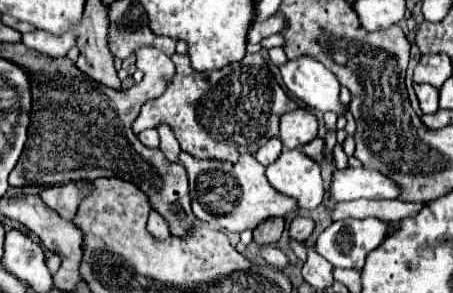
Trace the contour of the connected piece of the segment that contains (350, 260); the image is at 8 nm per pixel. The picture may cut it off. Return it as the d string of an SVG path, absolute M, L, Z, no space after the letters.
M369 216L369 218L347 218L347 220L337 220L333 222L319 238L317 238L317 252L321 256L325 256L333 266L337 268L353 268L353 270L361 270L361 266L365 264L365 256L377 248L389 230L389 222Z

